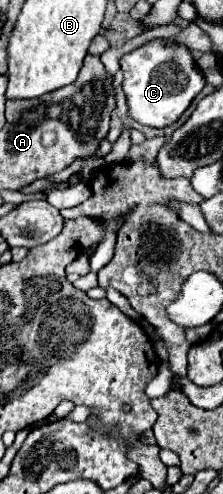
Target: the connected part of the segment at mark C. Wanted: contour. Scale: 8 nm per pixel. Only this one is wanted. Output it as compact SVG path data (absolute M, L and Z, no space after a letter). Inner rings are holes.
M154 38L124 54L120 58L120 66L124 72L122 88L128 98L128 114L144 126L164 128L174 124L206 84L192 52L186 46L166 38Z

